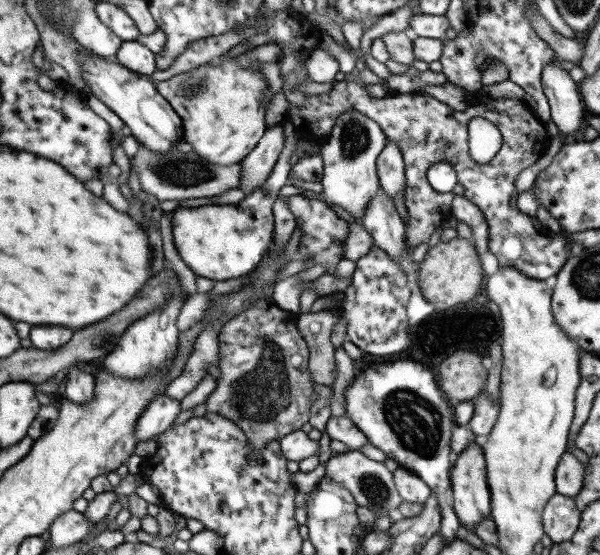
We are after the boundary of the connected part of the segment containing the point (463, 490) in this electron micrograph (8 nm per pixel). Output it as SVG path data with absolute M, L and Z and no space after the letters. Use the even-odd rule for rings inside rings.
M481 442L467 443L465 449L452 461L449 469L450 488L453 496L452 508L457 515L459 525L465 529L474 531L475 525L489 516L489 488L485 477L484 455L481 449Z

